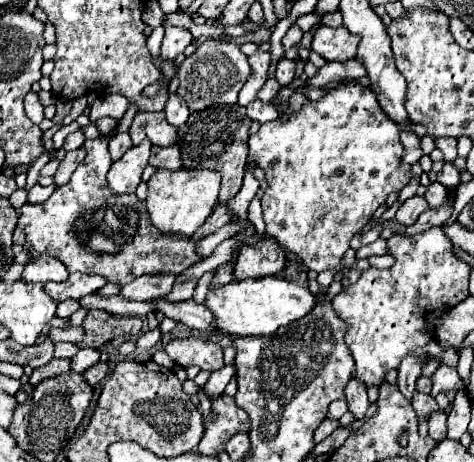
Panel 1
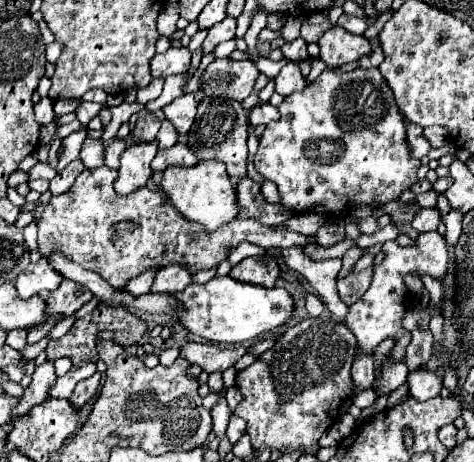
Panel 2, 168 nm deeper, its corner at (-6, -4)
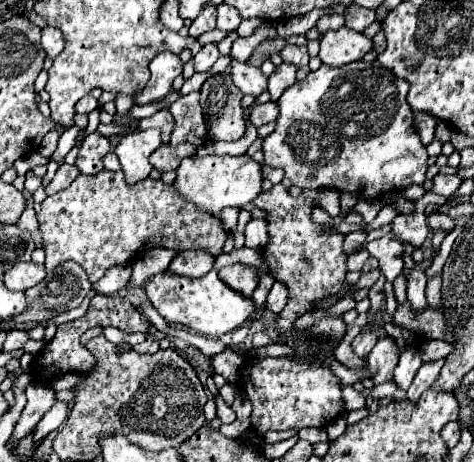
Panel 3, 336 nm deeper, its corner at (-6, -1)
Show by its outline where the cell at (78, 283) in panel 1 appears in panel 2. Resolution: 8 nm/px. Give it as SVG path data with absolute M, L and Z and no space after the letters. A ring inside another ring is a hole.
M62 280L62 284L54 292L40 292L42 300L46 300L46 314L74 314L78 308L82 308L90 298L92 292L88 288L82 288L80 284L72 280Z

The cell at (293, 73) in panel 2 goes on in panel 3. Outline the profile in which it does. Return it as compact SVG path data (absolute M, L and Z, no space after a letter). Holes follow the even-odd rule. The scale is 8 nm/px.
M282 63L280 67L276 67L276 71L268 77L268 91L272 101L278 101L278 97L284 93L284 89L288 89L290 85L296 83L296 67L290 63Z

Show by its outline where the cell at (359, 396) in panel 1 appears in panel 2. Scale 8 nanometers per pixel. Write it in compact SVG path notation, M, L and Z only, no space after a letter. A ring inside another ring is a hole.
M360 352L356 354L354 364L352 364L352 380L362 390L372 388L372 382L374 382L374 356L362 356Z

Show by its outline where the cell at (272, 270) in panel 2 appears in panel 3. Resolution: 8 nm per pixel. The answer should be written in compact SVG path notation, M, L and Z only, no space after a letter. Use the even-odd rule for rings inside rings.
M236 263L226 269L220 269L218 275L226 281L226 285L230 285L232 289L238 289L240 293L246 293L248 297L258 287L258 269L244 263Z

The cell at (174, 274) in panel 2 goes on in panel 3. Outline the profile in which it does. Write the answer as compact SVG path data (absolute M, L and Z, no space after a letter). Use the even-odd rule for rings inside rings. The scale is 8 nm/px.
M178 253L172 259L168 271L182 277L202 277L212 269L212 261L214 257L208 253Z

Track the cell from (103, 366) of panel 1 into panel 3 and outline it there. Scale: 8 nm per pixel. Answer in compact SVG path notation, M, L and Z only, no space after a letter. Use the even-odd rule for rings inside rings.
M56 401L56 403L50 407L50 411L46 411L44 419L36 425L34 441L38 443L38 441L40 441L40 439L44 439L50 431L58 429L58 427L66 421L68 411L70 411L70 403L66 403L66 401Z

